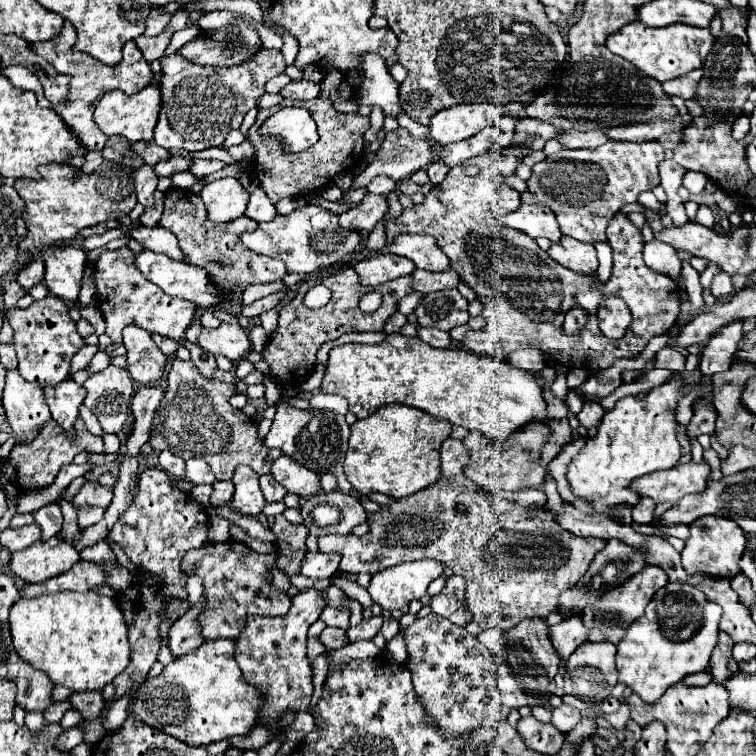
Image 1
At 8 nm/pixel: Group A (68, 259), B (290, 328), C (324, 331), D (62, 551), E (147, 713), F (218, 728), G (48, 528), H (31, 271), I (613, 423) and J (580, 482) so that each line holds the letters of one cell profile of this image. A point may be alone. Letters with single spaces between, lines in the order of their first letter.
A
B C
D
E F
G
H
I J

